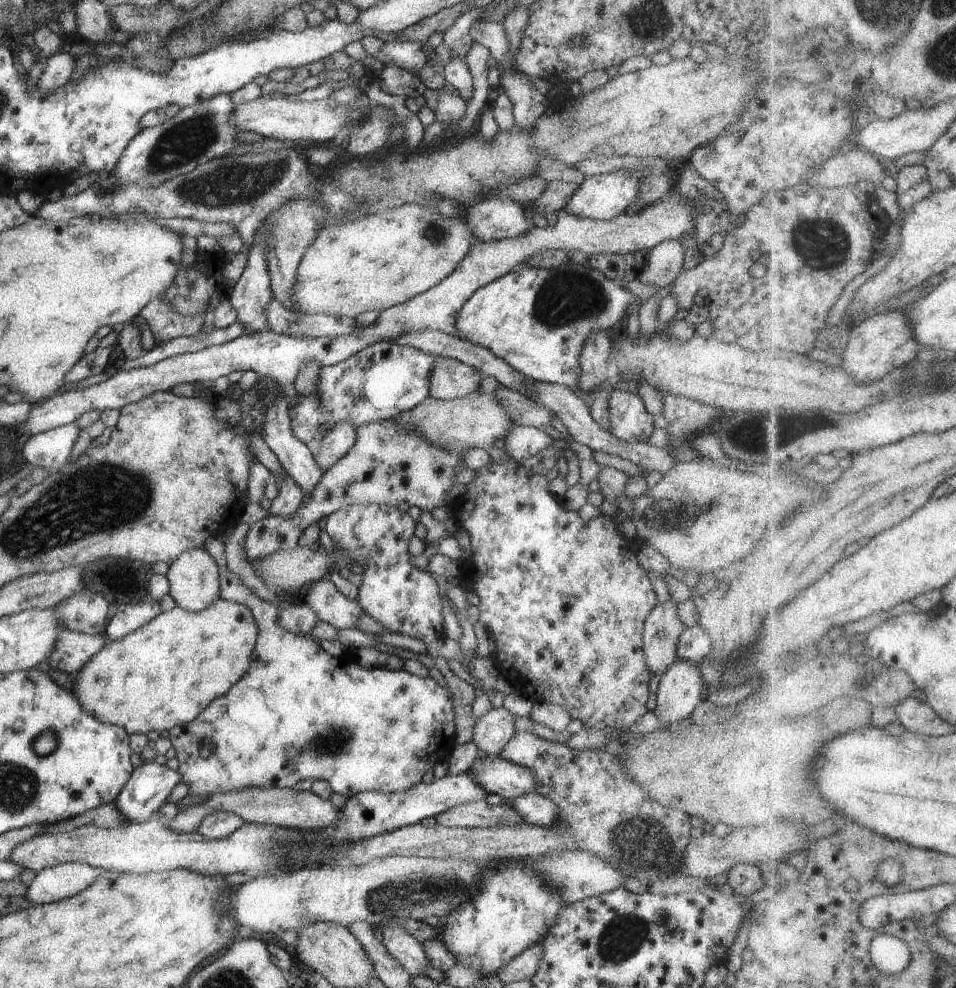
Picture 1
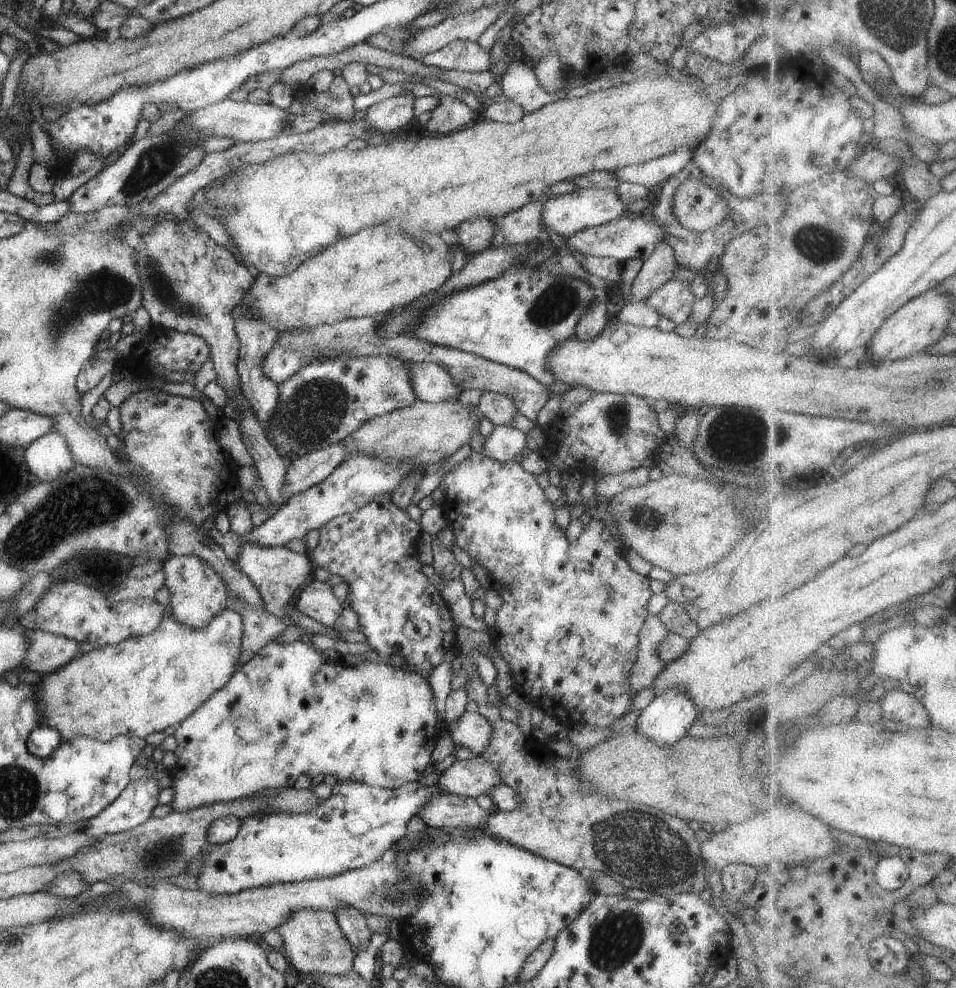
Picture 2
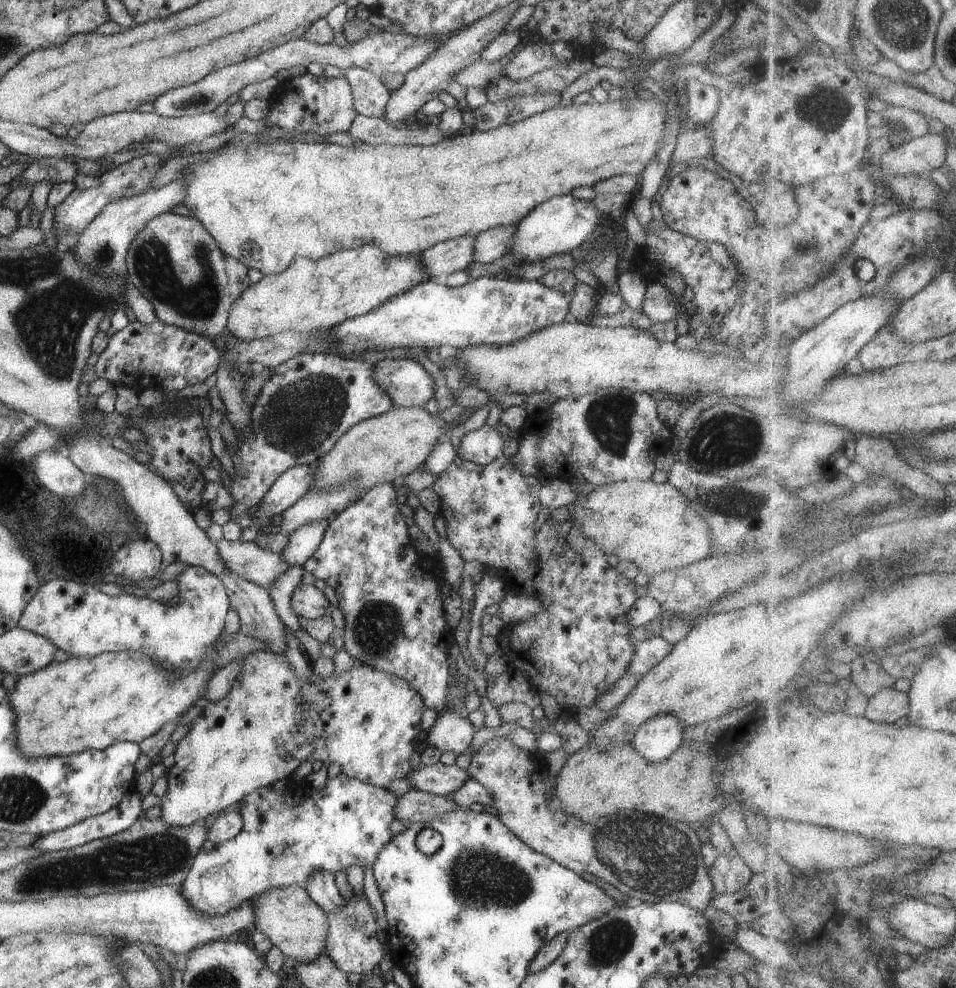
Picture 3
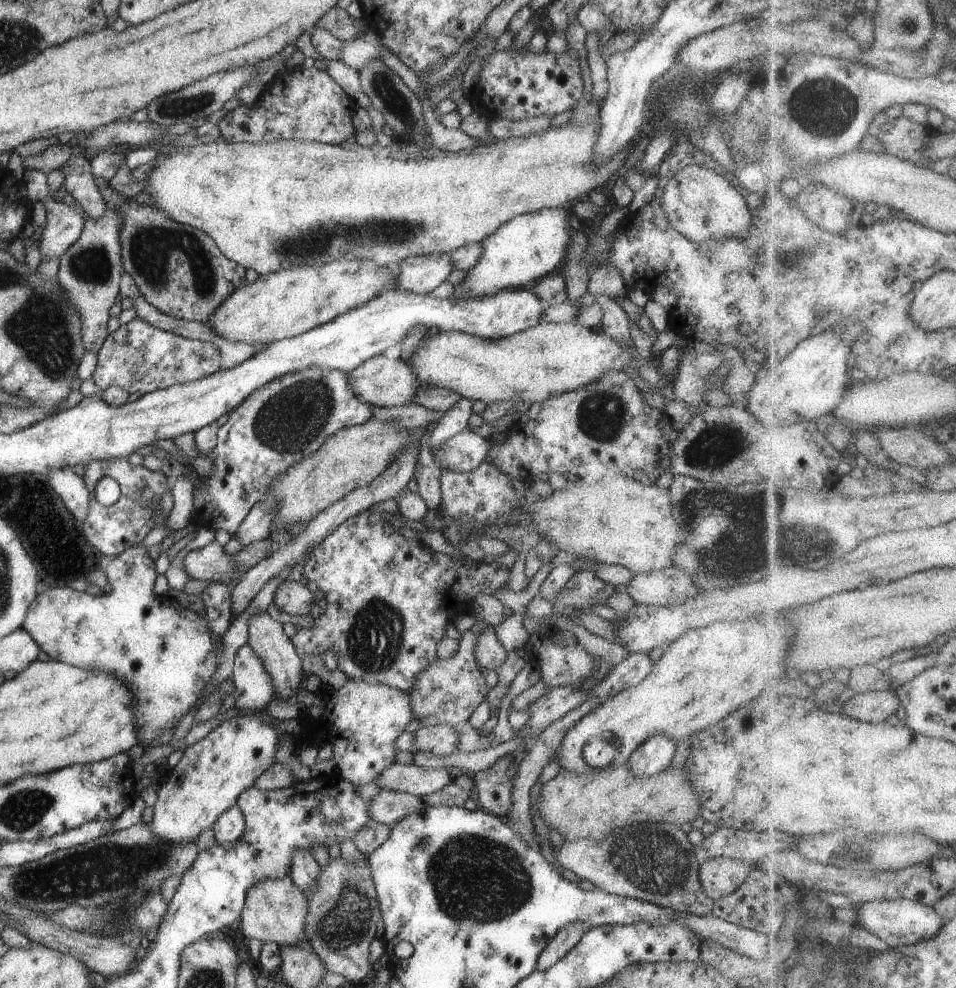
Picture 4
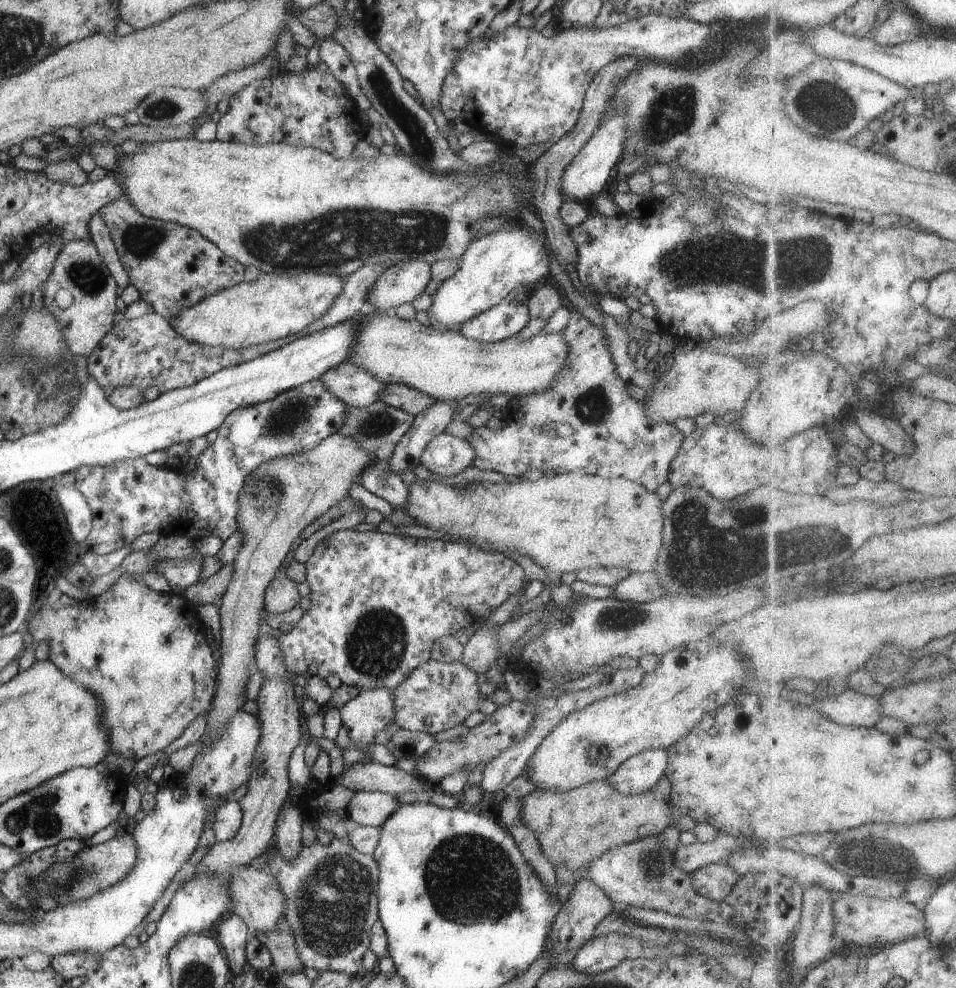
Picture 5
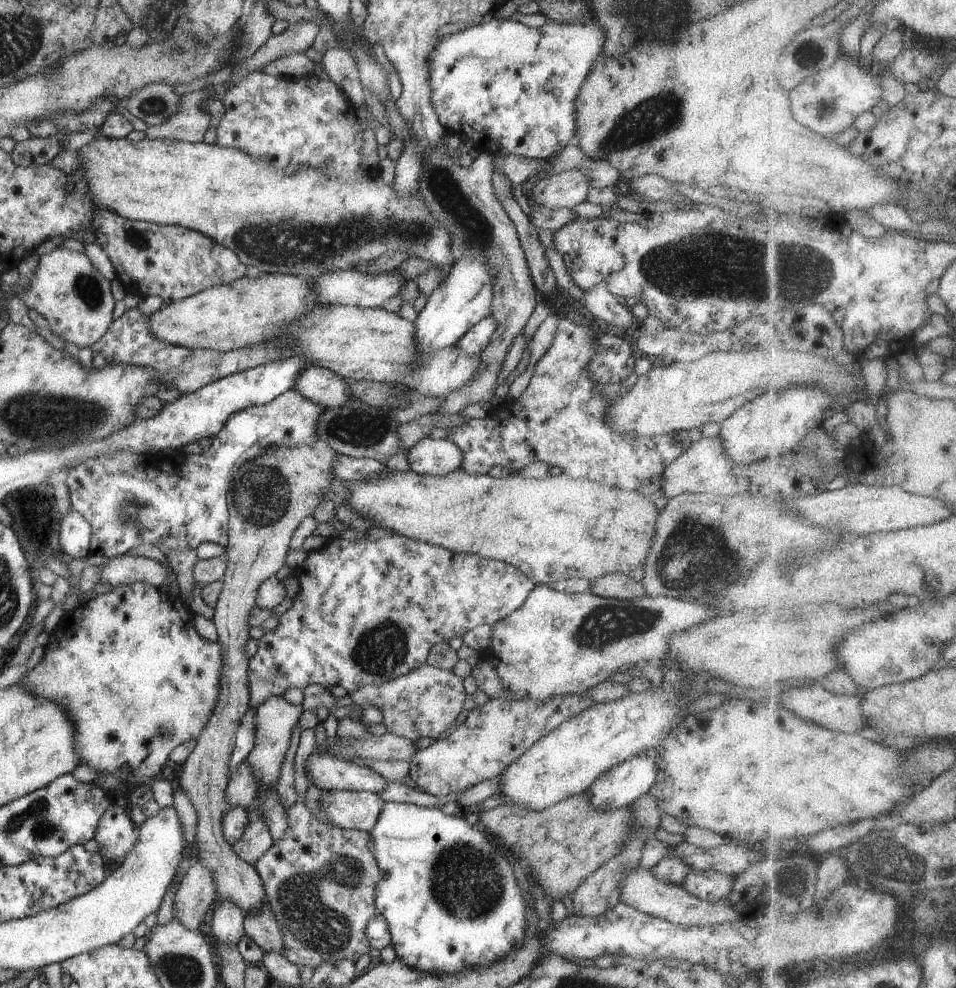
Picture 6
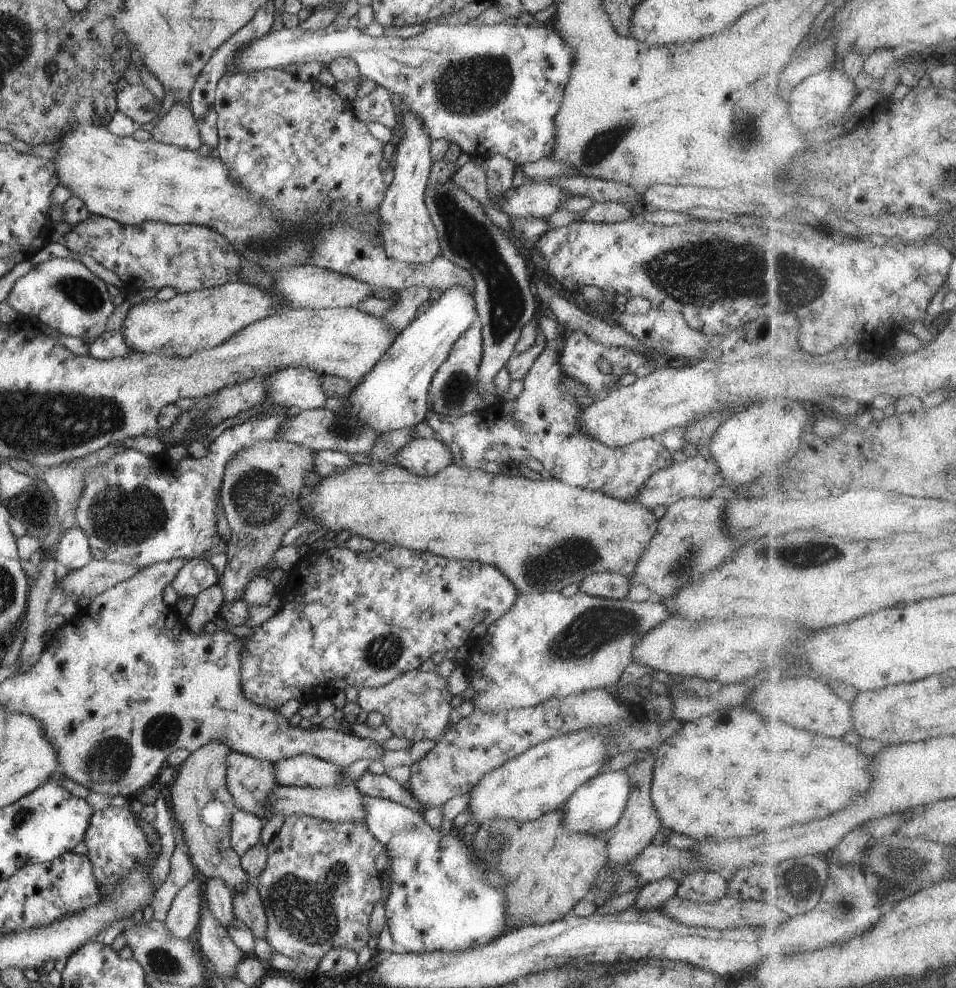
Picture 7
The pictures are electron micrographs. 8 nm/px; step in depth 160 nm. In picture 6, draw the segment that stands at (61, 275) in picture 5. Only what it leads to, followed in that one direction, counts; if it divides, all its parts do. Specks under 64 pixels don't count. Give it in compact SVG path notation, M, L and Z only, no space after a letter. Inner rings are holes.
M58 248L39 258L37 267L29 283L19 292L18 296L30 311L36 311L49 322L49 329L60 339L68 340L79 348L91 347L100 340L112 324L115 299L110 291L110 281L106 280L97 268L93 267L89 257L84 253Z

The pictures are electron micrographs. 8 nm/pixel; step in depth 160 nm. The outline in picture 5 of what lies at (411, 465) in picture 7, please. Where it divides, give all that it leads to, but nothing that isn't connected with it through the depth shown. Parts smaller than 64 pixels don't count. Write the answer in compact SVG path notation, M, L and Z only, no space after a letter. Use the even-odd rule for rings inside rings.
M440 433L424 449L421 465L440 478L456 476L462 470L472 467L476 453L466 440Z

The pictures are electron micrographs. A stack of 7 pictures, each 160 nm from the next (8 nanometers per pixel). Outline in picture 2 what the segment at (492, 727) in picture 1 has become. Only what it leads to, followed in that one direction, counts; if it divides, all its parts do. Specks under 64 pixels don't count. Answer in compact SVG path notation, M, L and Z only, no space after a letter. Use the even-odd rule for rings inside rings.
M465 712L453 727L447 726L452 742L458 747L468 748L474 755L482 754L492 736L492 722L479 713Z

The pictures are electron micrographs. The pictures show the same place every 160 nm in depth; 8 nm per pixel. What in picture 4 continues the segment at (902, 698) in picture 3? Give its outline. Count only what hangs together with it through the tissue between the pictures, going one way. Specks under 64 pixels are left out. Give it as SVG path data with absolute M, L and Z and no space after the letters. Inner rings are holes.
M888 691L860 693L844 704L842 713L865 723L884 723L902 707L901 698Z

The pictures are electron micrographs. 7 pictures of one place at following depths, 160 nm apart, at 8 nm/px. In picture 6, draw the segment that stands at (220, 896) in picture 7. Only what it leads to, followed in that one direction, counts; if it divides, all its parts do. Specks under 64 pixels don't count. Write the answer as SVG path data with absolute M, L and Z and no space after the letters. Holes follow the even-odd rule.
M219 898L219 906L211 910L210 928L214 934L214 940L222 944L236 945L245 935L244 912L239 906L232 904L228 899Z

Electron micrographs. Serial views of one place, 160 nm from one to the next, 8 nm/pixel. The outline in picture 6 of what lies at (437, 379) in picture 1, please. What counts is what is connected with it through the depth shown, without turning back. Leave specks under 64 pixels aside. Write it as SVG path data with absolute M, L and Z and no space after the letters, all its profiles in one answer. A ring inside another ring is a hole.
M308 365L301 375L293 382L290 390L299 392L305 399L311 400L313 403L320 404L321 407L341 407L349 399L348 381L340 375L334 374L328 369L319 366Z

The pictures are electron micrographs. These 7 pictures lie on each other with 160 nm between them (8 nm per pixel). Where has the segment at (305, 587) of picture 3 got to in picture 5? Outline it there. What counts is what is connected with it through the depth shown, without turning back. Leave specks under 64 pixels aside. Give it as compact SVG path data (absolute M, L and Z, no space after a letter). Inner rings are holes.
M280 573L272 579L265 590L264 612L285 613L299 604L300 594L296 583Z

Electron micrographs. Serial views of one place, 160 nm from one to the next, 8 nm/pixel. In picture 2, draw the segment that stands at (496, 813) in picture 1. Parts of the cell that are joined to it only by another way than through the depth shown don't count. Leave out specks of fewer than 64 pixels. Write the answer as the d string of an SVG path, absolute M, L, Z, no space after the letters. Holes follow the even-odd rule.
M442 793L432 796L428 804L418 812L418 818L426 822L427 827L452 830L452 828L478 828L491 815L489 810L483 810L472 797L462 797L456 794Z

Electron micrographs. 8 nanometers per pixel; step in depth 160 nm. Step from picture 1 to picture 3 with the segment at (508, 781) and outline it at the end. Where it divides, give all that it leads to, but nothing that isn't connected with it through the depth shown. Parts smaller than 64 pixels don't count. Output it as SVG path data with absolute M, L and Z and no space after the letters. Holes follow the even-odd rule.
M440 762L421 764L412 769L405 778L410 782L412 789L443 797L447 797L470 779L469 774L457 765L445 765Z

